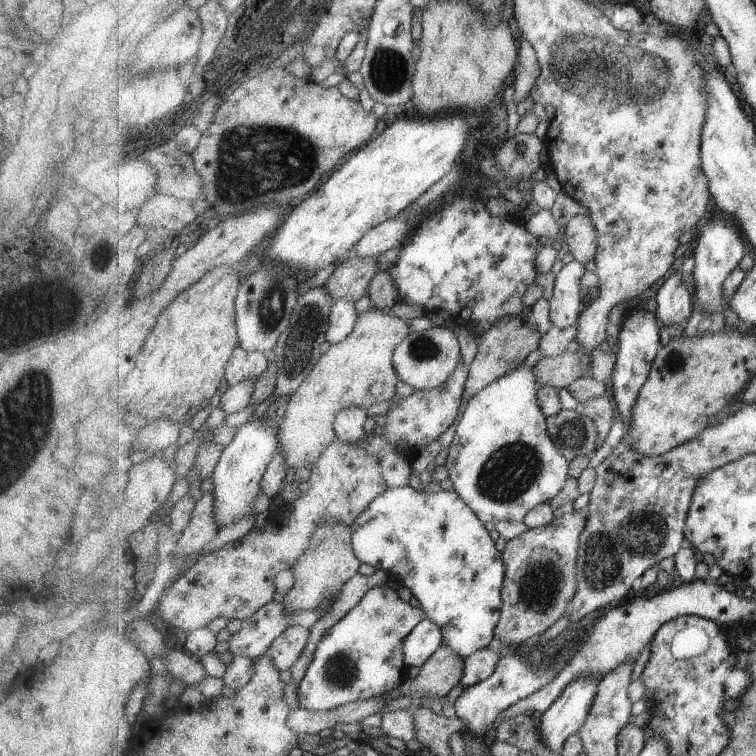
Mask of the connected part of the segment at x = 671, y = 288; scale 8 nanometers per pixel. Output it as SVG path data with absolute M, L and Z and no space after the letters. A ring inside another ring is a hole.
M677 271L659 287L656 292L655 314L663 326L680 324L686 326L694 315L693 294L685 286L685 274Z

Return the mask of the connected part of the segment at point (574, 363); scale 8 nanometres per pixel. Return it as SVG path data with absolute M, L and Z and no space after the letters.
M565 352L554 357L542 357L534 366L539 386L565 388L571 386L581 376L590 374L592 355L578 352Z

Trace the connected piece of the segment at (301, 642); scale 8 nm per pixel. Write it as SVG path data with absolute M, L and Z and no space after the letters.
M294 626L286 630L267 650L267 655L273 660L275 668L281 672L291 670L291 667L298 662L299 657L307 648L310 642L310 628Z

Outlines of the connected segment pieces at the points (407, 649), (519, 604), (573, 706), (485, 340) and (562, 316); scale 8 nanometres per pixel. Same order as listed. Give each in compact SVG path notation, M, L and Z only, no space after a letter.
M427 618L422 620L407 636L404 643L403 654L406 657L406 666L421 668L443 645L444 638L441 628Z
M568 507L553 524L529 529L523 536L508 541L502 552L506 564L502 615L494 632L502 645L521 646L525 640L543 634L559 618L566 616L578 591L579 548L587 518L586 509Z
M594 678L573 680L565 688L563 696L559 696L559 700L547 712L542 713L540 736L547 748L562 754L567 740L587 722L599 692L599 683Z
M507 316L501 320L499 324L495 324L489 332L482 334L477 340L477 354L473 362L470 364L470 375L466 382L463 399L468 403L475 398L489 384L497 382L499 378L507 376L509 372L513 372L525 362L525 358L534 350L541 348L542 334L535 332L533 328L529 328L524 321L524 316Z
M573 259L562 267L554 278L554 288L550 303L550 320L557 328L569 328L578 324L583 306L584 291L581 278L587 268Z

